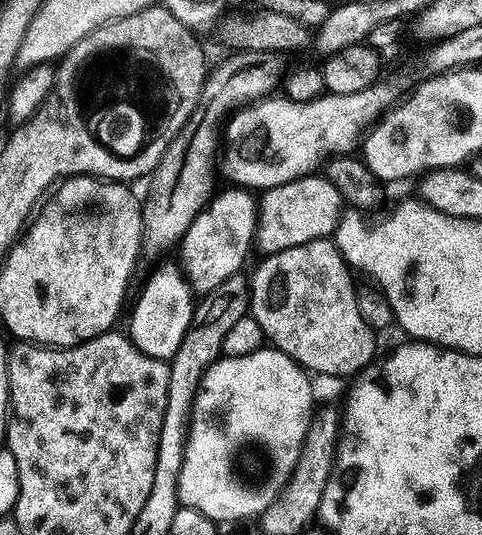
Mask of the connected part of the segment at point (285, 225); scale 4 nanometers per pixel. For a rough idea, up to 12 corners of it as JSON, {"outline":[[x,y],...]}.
{"outline":[[328,175],[264,193],[262,253],[336,233],[343,192]]}

